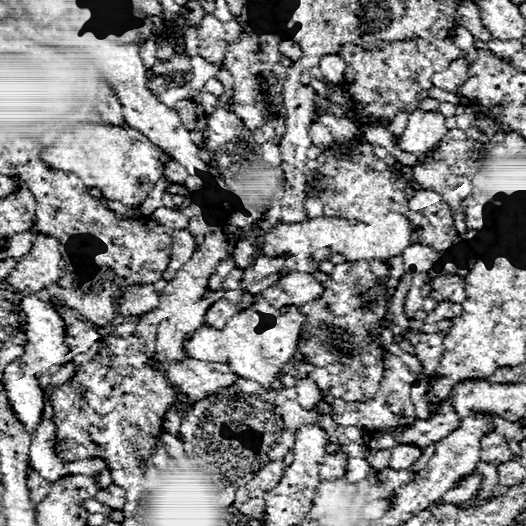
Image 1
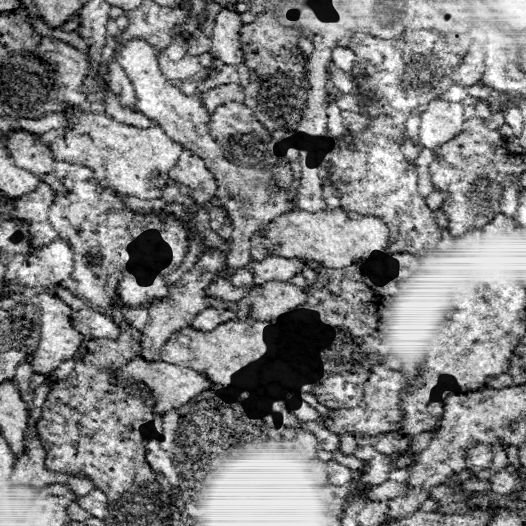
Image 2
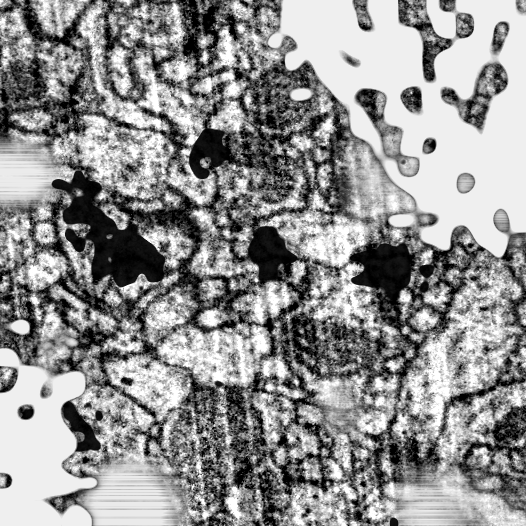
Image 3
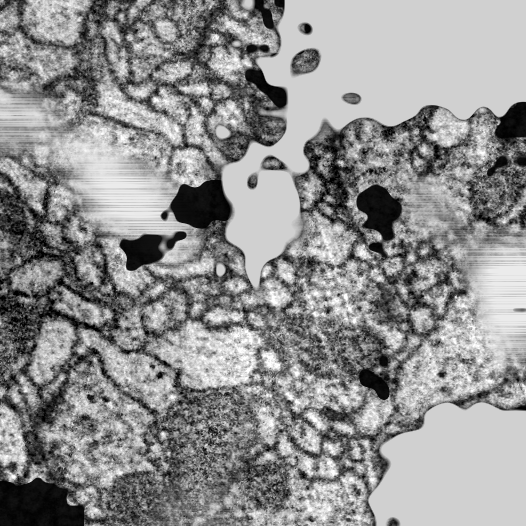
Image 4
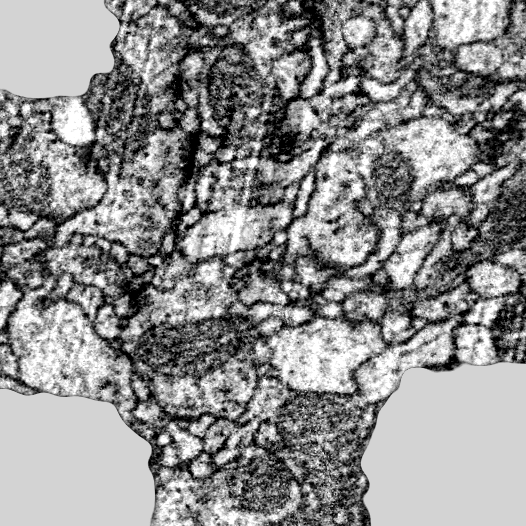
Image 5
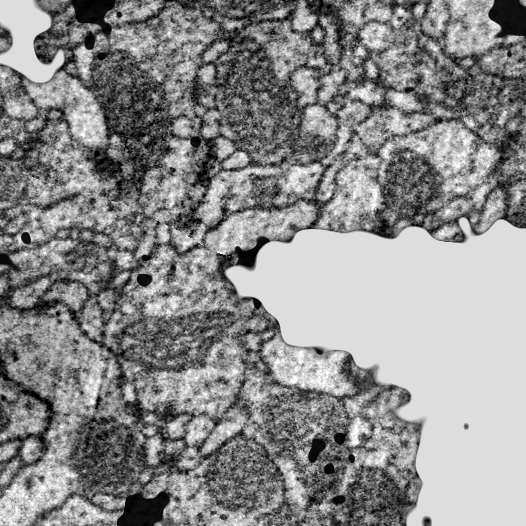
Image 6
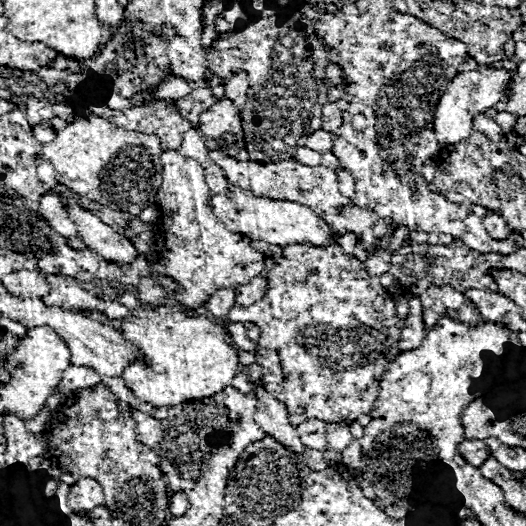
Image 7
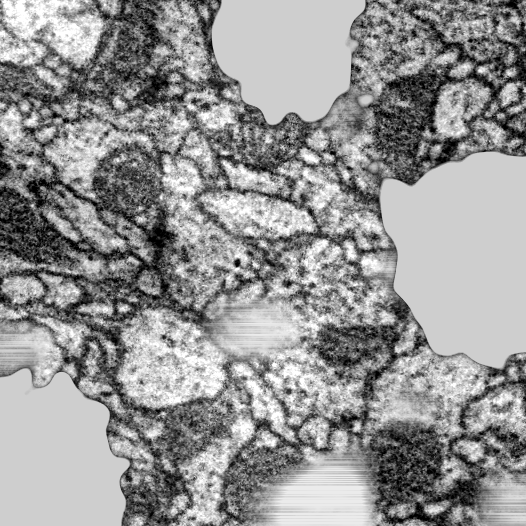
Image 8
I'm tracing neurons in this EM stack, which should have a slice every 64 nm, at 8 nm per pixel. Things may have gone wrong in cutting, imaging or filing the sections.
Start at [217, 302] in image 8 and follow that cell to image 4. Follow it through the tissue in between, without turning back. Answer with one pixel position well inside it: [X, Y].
[233, 287]

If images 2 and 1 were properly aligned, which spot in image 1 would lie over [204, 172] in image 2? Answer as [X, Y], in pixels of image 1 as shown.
[189, 180]

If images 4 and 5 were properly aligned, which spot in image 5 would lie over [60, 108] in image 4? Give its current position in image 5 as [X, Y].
[465, 108]

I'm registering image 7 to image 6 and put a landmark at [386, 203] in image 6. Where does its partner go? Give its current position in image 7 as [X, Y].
[156, 198]

